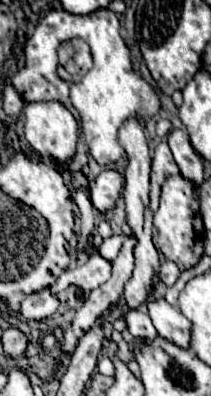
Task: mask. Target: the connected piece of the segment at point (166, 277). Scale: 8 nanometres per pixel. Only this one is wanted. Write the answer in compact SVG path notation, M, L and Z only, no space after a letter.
M164 261L164 263L160 265L158 277L160 277L160 281L162 281L164 285L172 285L172 283L178 279L178 275L180 275L180 269L178 269L178 265L176 265L174 261Z

